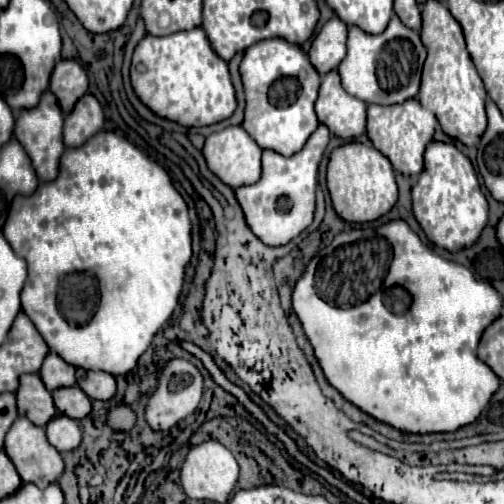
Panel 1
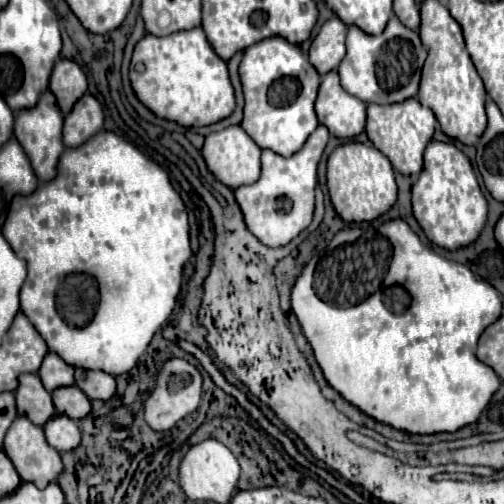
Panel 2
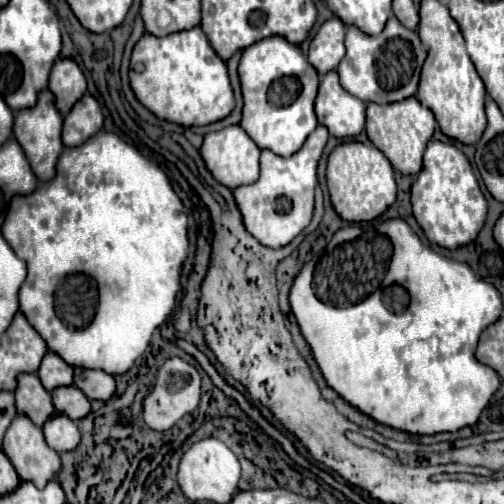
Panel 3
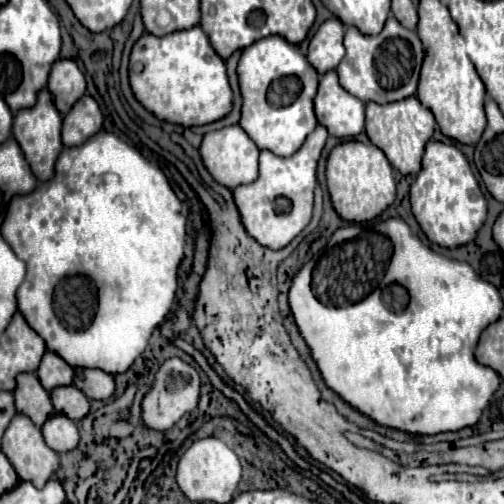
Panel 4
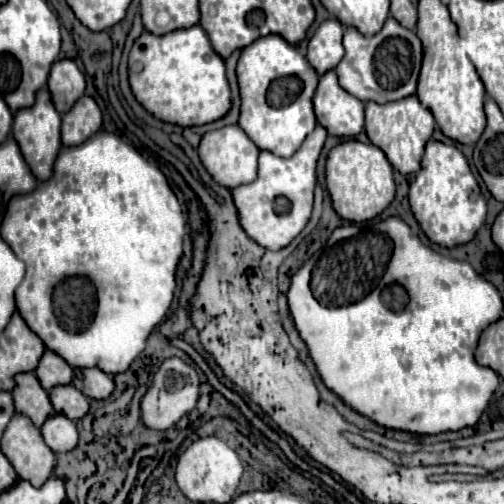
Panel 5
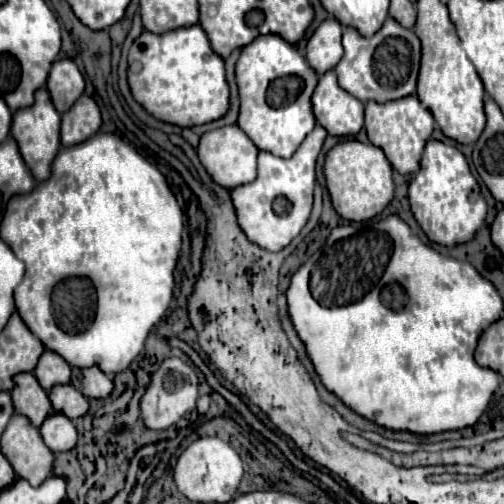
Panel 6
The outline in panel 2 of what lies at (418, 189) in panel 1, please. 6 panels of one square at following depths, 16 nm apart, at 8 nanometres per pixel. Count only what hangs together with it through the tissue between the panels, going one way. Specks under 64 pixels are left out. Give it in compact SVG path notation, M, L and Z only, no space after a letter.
M436 140L428 144L424 152L424 170L412 186L412 210L426 238L450 252L474 244L480 236L488 218L488 202L480 190L470 160L454 144Z

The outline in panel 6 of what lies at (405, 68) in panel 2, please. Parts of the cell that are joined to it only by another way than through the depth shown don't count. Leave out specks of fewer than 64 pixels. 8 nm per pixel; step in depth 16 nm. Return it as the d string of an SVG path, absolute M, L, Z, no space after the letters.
M394 18L384 22L384 28L376 36L362 36L356 28L344 28L342 36L344 56L334 68L338 74L338 84L360 102L390 102L400 100L416 92L416 80L420 70L422 48L416 32L400 26Z

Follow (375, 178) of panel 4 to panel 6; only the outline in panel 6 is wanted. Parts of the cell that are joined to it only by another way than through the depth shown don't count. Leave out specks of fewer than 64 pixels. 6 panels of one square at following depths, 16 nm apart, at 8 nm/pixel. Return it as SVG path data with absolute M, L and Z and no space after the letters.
M358 140L336 144L326 156L324 174L332 206L344 220L352 222L370 220L376 214L380 214L394 198L392 166L384 152L372 144L362 144Z

